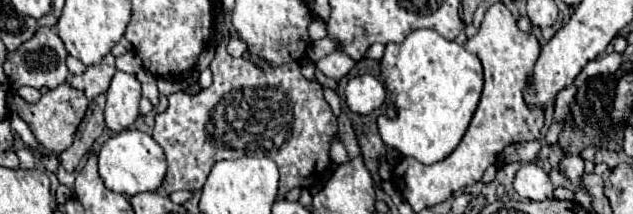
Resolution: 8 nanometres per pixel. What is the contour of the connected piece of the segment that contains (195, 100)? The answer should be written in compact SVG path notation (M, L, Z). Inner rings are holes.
M229 37L219 43L211 63L213 85L197 95L189 95L185 91L171 93L167 111L155 117L153 139L163 147L167 157L167 175L161 183L161 189L167 195L181 189L199 191L215 161L239 159L243 155L267 155L277 163L281 171L279 197L283 197L283 193L291 191L293 187L313 187L311 183L315 181L315 173L323 173L329 167L331 143L339 135L339 123L329 103L323 99L323 87L317 81L307 81L301 75L297 61L273 69L259 69L249 59L233 59L225 51L227 41ZM229 133L233 135L233 143L223 143L223 137Z

